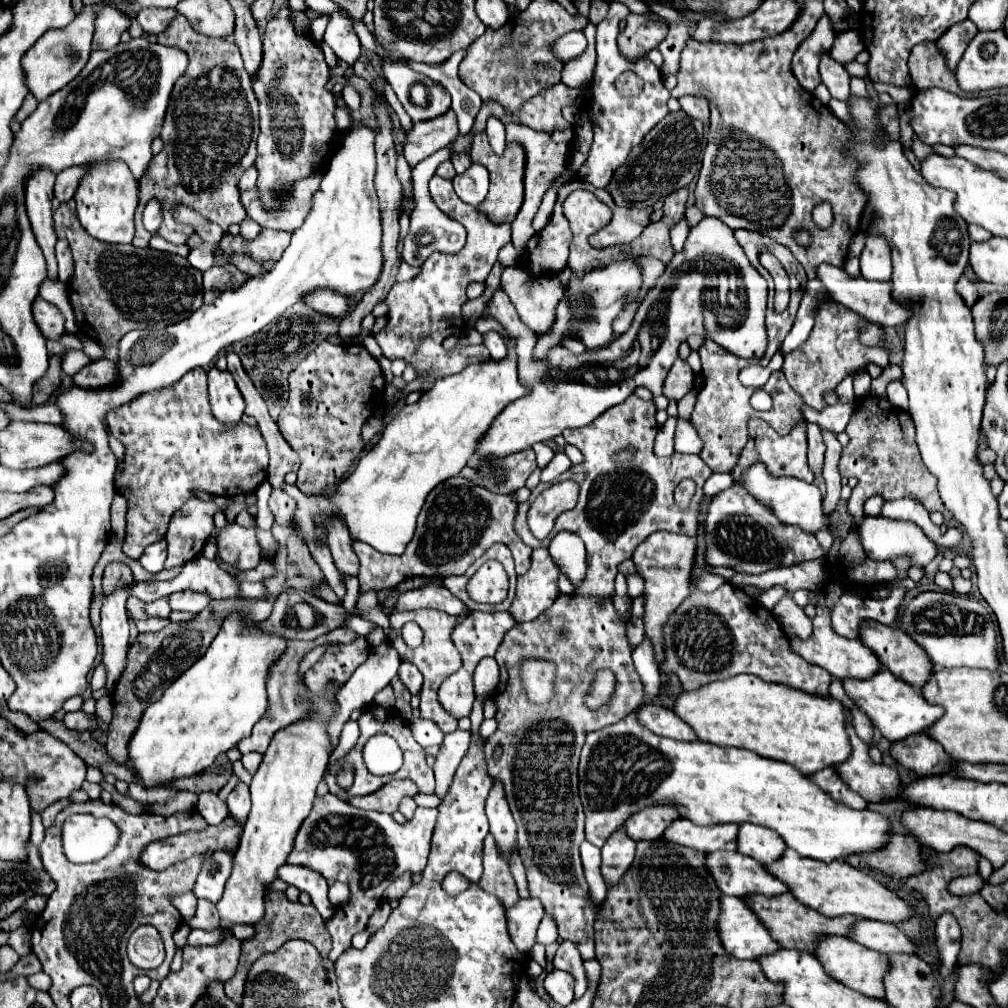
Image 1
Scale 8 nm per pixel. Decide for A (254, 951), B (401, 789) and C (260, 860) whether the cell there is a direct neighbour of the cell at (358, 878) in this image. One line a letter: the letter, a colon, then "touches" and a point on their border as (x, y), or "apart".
A: touches (329, 934)
B: touches (369, 810)
C: touches (299, 829)

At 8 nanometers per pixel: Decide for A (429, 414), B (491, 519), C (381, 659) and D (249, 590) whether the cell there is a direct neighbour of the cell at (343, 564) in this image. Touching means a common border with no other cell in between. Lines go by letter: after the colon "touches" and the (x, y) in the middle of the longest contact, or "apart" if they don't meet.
A: touches (344, 525)
B: touches (357, 557)
C: apart
D: apart

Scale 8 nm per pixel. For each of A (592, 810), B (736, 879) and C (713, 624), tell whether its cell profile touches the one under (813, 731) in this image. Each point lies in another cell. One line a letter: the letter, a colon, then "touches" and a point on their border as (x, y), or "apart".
A: touches (757, 754)
B: apart
C: touches (763, 680)

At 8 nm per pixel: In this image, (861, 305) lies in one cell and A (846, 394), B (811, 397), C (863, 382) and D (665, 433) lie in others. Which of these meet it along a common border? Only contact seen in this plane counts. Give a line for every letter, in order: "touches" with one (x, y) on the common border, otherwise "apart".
A: apart
B: touches (851, 310)
C: apart
D: apart

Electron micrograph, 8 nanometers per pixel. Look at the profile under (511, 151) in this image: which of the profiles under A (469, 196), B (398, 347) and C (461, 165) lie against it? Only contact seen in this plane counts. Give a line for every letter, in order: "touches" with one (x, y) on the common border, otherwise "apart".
A: touches (488, 179)
B: touches (489, 217)
C: touches (470, 155)

